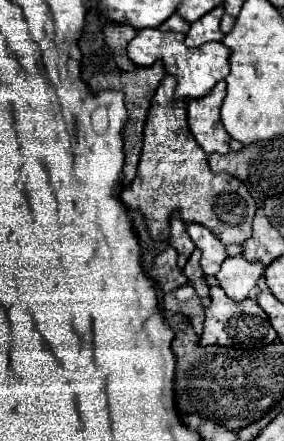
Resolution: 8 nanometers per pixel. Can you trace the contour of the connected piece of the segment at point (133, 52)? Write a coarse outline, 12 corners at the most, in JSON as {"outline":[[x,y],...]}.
{"outline":[[141,29],[137,67],[163,61],[177,99],[199,99],[229,75],[229,49],[187,49],[181,33]]}

